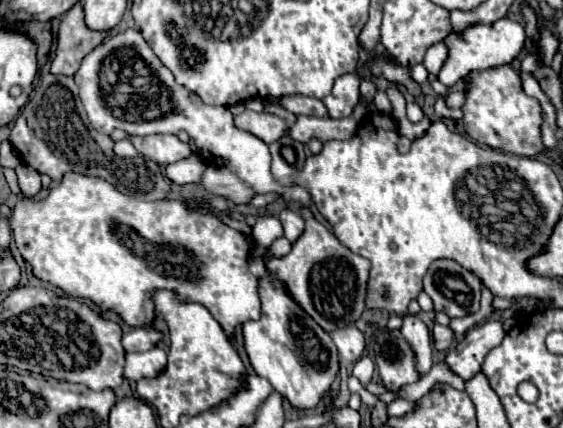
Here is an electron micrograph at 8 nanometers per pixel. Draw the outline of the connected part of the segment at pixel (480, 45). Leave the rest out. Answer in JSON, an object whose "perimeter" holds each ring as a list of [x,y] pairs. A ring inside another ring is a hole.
{"perimeter":[[[500,18],[490,26],[488,24],[472,24],[472,26],[466,26],[462,32],[452,30],[444,38],[444,44],[448,48],[448,58],[442,66],[442,70],[438,72],[438,80],[450,88],[458,80],[462,80],[464,74],[468,74],[472,70],[484,70],[484,68],[512,62],[518,56],[520,48],[524,46],[524,40],[526,40],[524,26],[510,18]]]}

